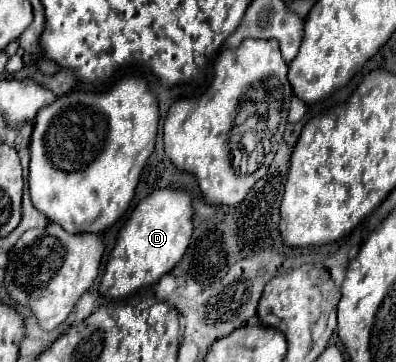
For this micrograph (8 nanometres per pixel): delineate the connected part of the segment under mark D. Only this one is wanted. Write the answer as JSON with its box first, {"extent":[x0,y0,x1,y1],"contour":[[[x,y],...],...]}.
{"extent":[100,189,192,299],"contour":[[[156,189],[144,197],[128,217],[118,233],[116,247],[112,249],[106,271],[100,281],[100,295],[110,299],[126,297],[140,287],[150,287],[182,259],[192,237],[192,195],[180,189]]]}

